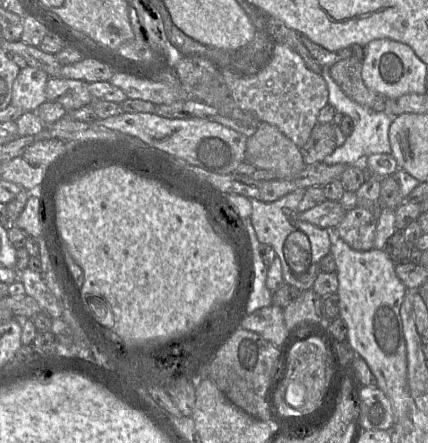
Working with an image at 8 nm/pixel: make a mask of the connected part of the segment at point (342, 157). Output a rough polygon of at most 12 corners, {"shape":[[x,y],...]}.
{"shape":[[321,74],[328,103],[353,119],[354,130],[323,162],[352,165],[371,154],[392,153],[393,116],[350,99]]}

